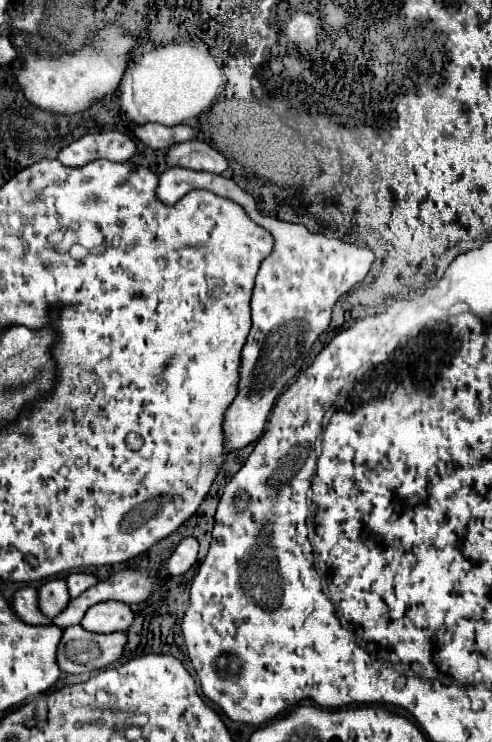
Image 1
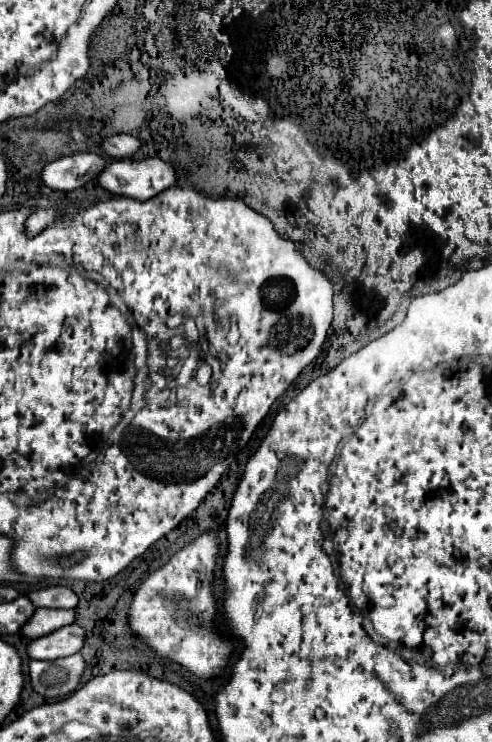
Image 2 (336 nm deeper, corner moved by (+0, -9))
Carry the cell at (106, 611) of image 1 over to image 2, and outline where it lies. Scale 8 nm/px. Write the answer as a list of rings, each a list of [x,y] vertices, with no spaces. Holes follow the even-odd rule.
[[[69,624],[47,636],[31,640],[27,652],[31,658],[37,658],[37,660],[55,660],[55,658],[77,654],[83,648],[85,638],[87,638],[87,632],[83,626]]]

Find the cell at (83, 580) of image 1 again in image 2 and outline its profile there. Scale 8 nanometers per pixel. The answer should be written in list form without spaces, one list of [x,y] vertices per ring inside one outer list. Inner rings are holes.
[[[45,586],[27,594],[37,608],[75,608],[79,598],[67,586]]]

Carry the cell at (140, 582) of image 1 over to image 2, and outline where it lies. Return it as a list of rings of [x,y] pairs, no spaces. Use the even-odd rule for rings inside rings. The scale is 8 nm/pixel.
[[[37,608],[33,618],[23,626],[23,634],[27,638],[41,638],[49,632],[59,630],[65,624],[75,622],[75,610],[49,610],[49,608]]]

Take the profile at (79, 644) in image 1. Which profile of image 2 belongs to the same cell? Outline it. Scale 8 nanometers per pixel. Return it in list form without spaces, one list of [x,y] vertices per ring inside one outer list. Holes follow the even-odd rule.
[[[81,654],[57,660],[31,660],[29,678],[35,692],[47,698],[63,698],[79,686],[83,670],[85,658]]]

